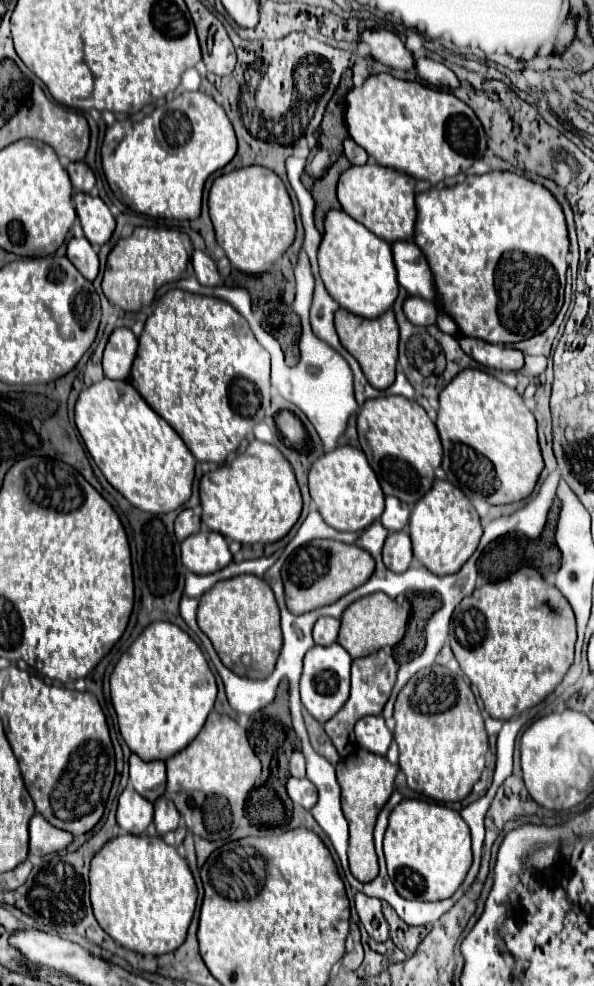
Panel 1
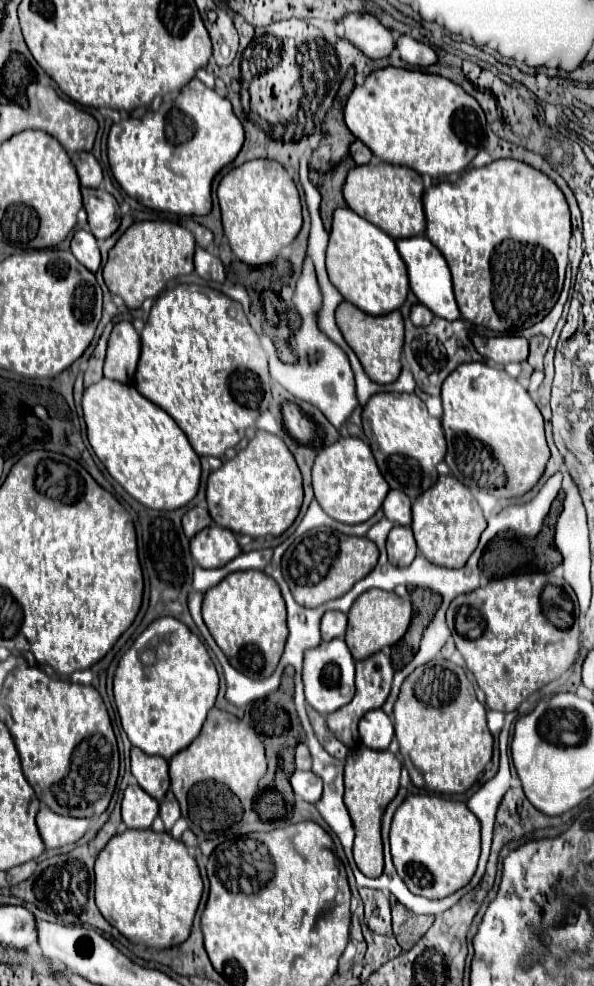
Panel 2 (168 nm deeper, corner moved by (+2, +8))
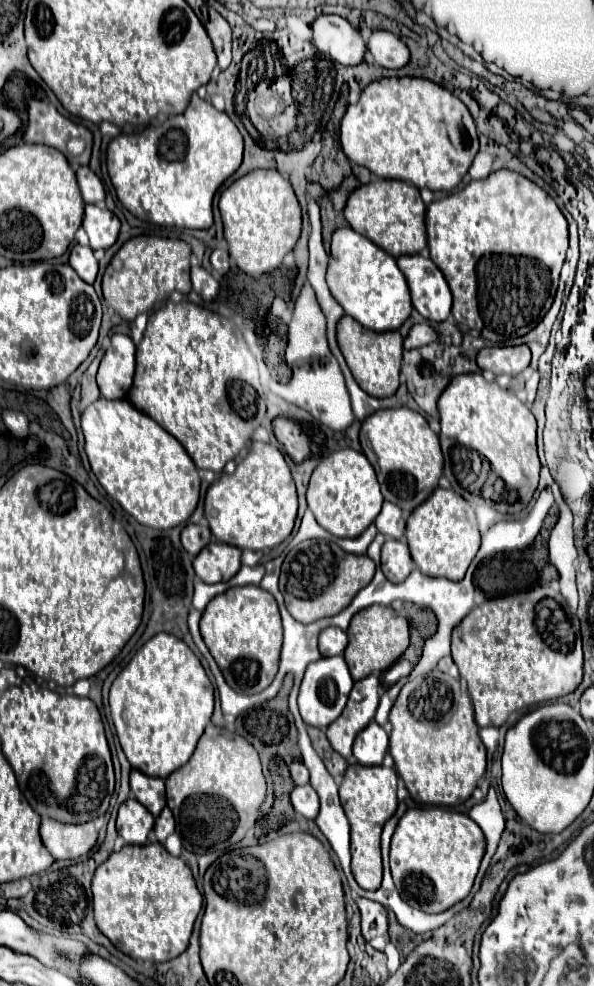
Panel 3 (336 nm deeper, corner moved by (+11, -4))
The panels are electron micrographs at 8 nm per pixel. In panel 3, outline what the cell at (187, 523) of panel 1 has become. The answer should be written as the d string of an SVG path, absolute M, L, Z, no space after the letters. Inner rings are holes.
M193 523L185 525L181 531L181 543L191 555L199 553L199 549L203 549L203 545L209 543L209 537L211 537L209 527L201 527L201 525L193 525Z

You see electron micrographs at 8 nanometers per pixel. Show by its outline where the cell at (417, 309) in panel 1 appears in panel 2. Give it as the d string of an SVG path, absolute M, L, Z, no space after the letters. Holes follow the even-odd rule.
M414 305L414 307L412 307L412 313L410 313L410 319L412 319L412 323L414 323L416 327L424 327L424 325L430 325L430 323L432 323L434 315L428 311L428 307L424 307L424 305Z

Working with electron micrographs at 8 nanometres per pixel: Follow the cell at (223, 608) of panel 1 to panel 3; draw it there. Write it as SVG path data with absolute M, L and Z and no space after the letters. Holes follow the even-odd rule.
M255 585L231 587L209 601L203 611L199 629L207 649L215 657L231 689L237 693L253 695L271 685L279 667L279 651L283 641L281 617L271 593Z

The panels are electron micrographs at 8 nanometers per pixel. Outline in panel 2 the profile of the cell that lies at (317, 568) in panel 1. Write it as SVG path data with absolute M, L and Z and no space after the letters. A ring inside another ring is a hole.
M320 527L300 535L282 557L282 573L294 595L304 607L318 607L330 599L342 597L364 579L378 561L378 549L370 539L348 537L334 529Z

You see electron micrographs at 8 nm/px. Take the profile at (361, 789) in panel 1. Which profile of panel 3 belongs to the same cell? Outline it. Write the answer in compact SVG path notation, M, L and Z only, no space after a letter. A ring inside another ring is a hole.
M351 763L343 775L339 787L341 805L345 805L345 815L351 825L351 871L355 881L367 889L375 891L381 885L381 847L379 837L385 821L397 809L397 775L389 767L365 767L361 763Z

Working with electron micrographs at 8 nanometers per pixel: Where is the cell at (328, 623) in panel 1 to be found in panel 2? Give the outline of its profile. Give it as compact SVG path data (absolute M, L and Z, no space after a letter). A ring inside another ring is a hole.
M328 611L322 617L322 641L332 641L336 637L344 637L348 627L348 617L340 611Z

